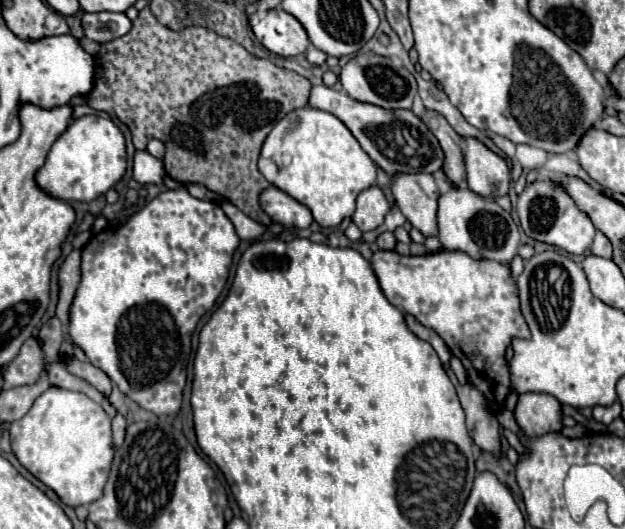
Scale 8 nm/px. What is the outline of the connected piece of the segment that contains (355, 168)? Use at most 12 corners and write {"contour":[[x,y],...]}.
{"contour":[[310,105],[268,133],[258,169],[322,227],[352,217],[376,165]]}

